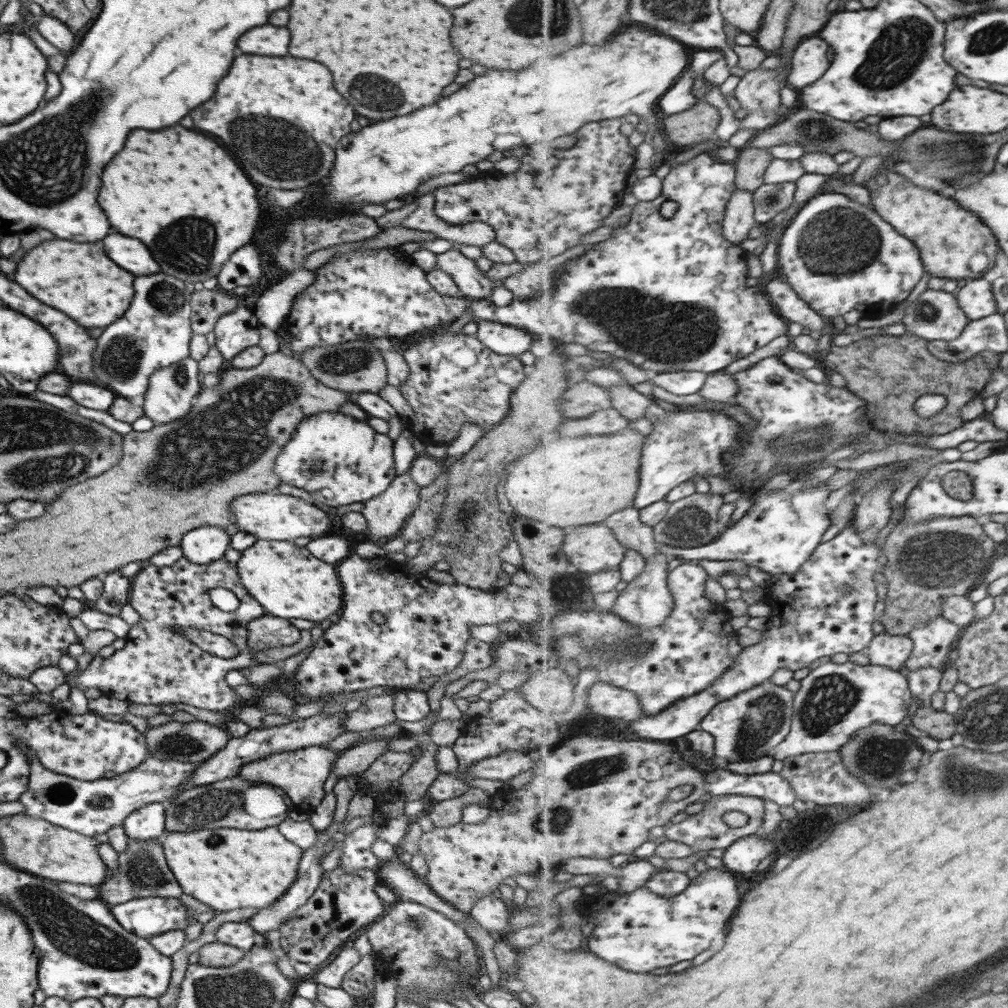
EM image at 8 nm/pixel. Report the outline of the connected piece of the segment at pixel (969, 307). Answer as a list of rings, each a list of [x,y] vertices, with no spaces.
[[[983,277],[971,279],[955,293],[961,308],[971,321],[979,320],[998,312],[992,283]]]

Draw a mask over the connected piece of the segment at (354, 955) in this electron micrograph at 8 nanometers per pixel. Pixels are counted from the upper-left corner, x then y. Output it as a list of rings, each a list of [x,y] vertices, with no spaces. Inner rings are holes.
[[[349,944],[341,946],[326,964],[315,969],[310,979],[317,985],[329,988],[339,987],[343,974],[351,970],[360,956]]]

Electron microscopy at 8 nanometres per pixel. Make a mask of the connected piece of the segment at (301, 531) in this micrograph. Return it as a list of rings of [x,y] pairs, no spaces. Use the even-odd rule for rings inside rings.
[[[281,493],[245,494],[245,496],[239,496],[237,500],[233,500],[229,510],[233,512],[232,517],[239,531],[252,534],[255,538],[261,540],[293,541],[294,538],[299,538],[299,536],[315,538],[331,527],[327,514],[315,504],[305,503],[300,498]]]

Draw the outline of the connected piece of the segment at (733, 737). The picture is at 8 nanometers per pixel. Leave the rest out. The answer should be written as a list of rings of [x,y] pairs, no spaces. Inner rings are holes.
[[[767,683],[741,692],[713,707],[700,726],[715,737],[715,752],[719,762],[749,762],[764,756],[774,756],[776,747],[784,743],[792,732],[796,695],[787,690],[785,685]]]

